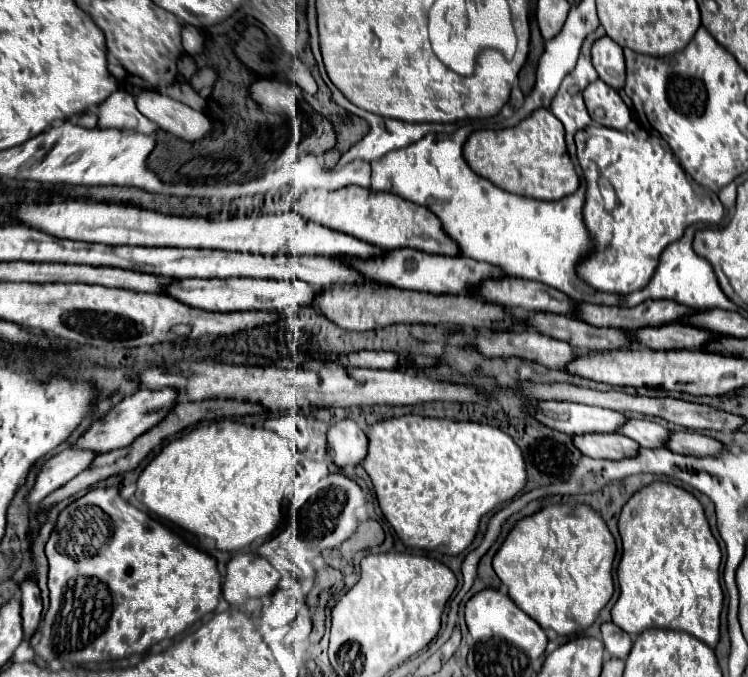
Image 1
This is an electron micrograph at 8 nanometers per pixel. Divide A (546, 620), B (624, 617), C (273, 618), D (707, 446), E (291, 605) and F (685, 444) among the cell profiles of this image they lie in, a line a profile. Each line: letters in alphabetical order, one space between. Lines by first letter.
A
B
C E
D F

